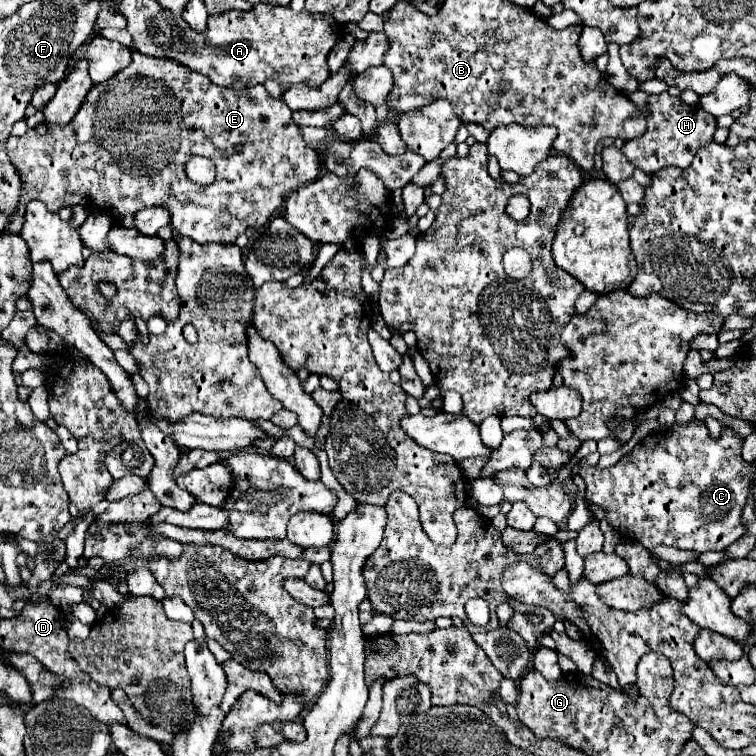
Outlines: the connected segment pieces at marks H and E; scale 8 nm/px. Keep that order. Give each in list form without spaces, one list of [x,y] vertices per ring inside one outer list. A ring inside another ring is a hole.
[[[634,91],[628,95],[634,105],[644,113],[646,117],[646,133],[642,137],[636,137],[628,143],[624,143],[622,153],[644,173],[652,175],[662,167],[674,165],[674,167],[688,167],[696,155],[696,151],[712,141],[712,135],[716,131],[716,117],[710,113],[704,113],[698,105],[686,105],[680,101],[680,97],[672,97],[668,93],[660,95],[648,95],[642,91]]]
[[[138,51],[132,53],[132,63],[126,69],[90,89],[80,111],[68,125],[40,123],[22,137],[8,137],[6,149],[12,165],[20,173],[22,193],[16,213],[2,233],[18,233],[24,223],[26,203],[38,199],[54,213],[68,205],[104,211],[112,219],[122,221],[126,229],[134,227],[132,217],[136,211],[158,205],[172,211],[172,231],[198,243],[234,243],[246,227],[264,227],[294,189],[316,181],[320,175],[318,153],[304,143],[298,125],[292,121],[292,111],[282,99],[272,97],[264,85],[236,93],[176,61],[146,57]],[[192,155],[212,159],[216,167],[216,181],[212,185],[196,185],[186,177],[184,169]]]

